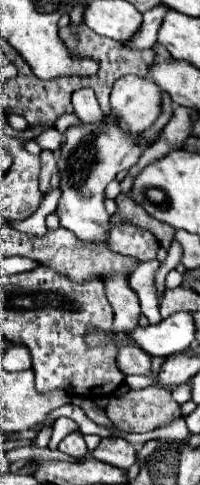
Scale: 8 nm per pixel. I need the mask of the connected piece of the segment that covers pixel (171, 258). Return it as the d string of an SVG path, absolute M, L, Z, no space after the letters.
M173 242L167 250L167 258L161 262L157 274L155 274L155 284L157 284L157 298L163 296L165 292L165 276L179 264L179 256L181 256L181 246L177 242Z

